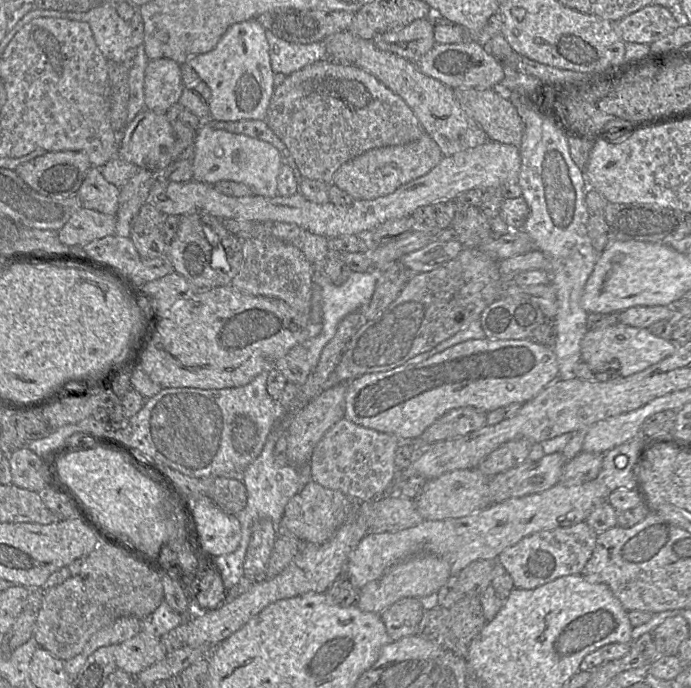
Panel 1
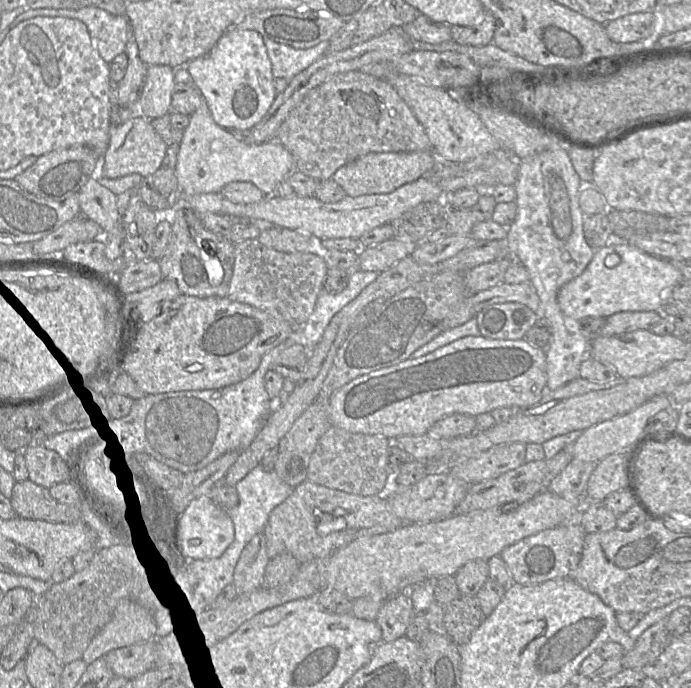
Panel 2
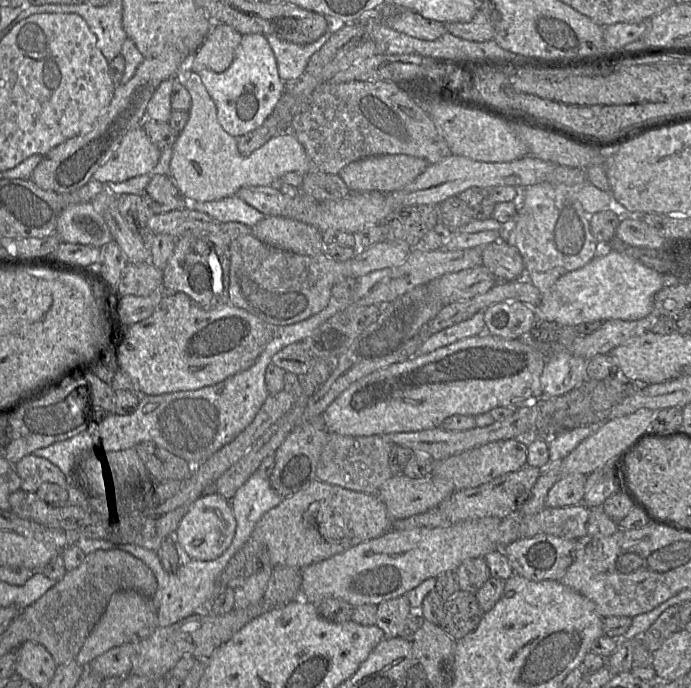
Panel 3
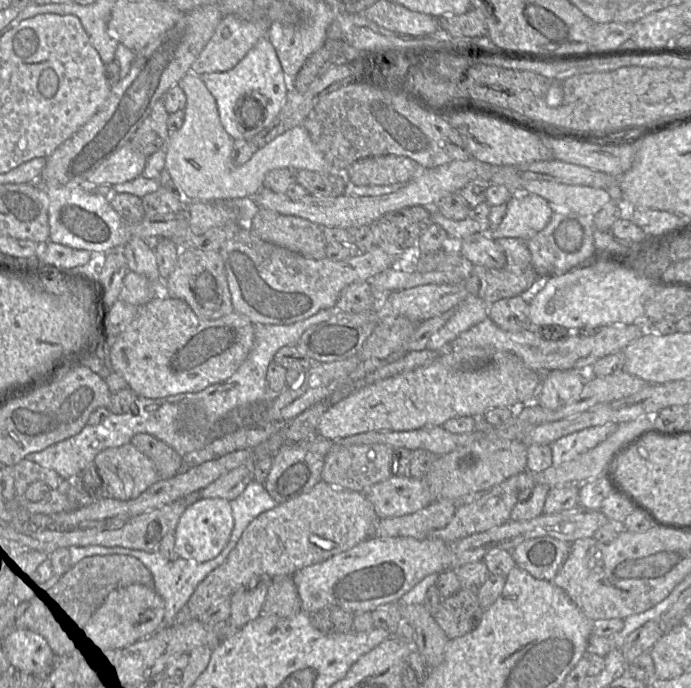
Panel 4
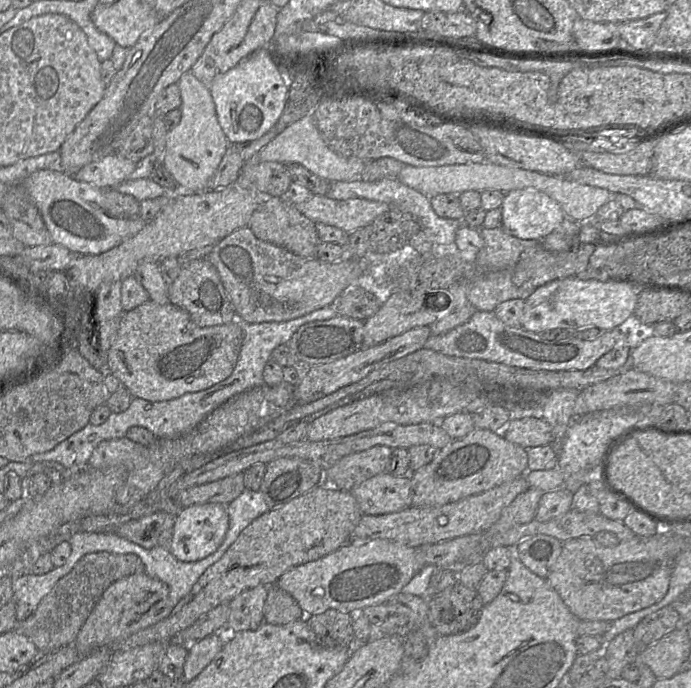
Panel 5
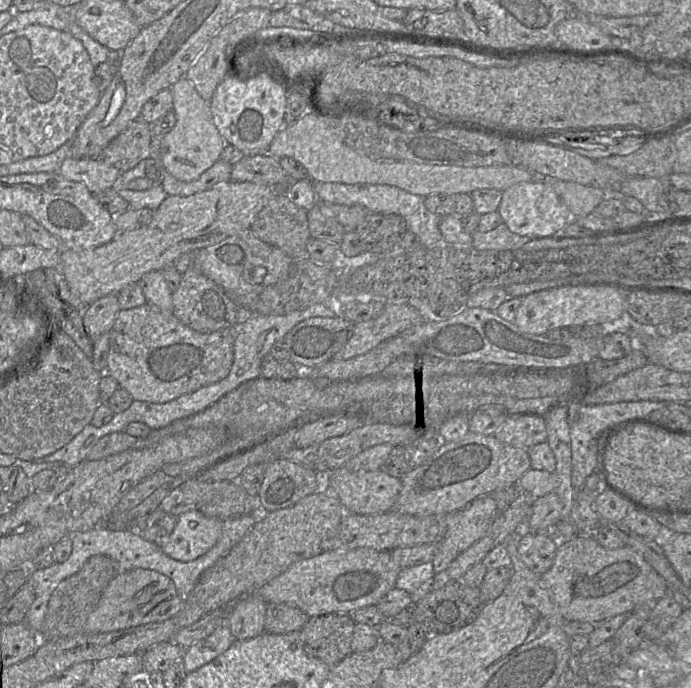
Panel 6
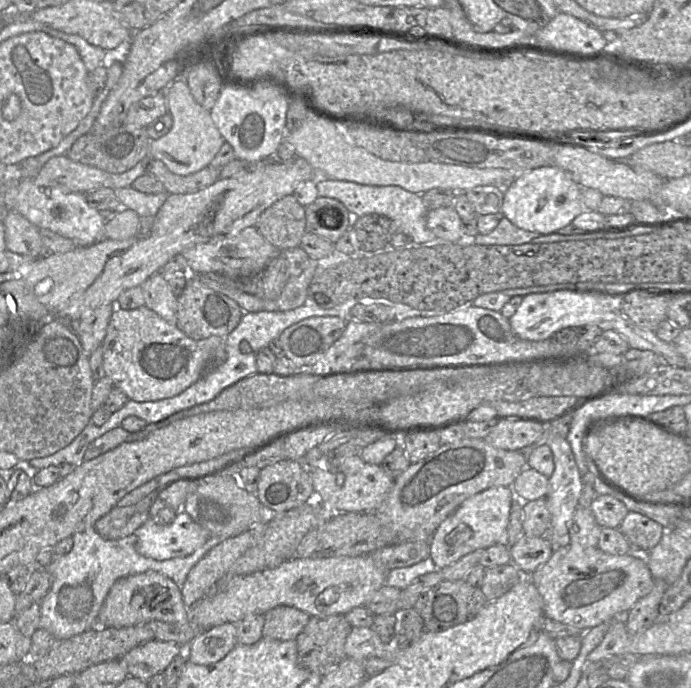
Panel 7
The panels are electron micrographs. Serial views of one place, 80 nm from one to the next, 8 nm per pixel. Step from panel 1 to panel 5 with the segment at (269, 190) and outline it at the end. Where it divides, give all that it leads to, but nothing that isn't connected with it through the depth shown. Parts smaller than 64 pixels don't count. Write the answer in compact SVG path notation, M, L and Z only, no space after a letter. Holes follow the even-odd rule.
M190 72L184 73L177 84L181 95L181 105L179 107L181 119L179 124L166 134L162 163L185 192L203 192L207 189L207 182L219 166L230 143L217 120L215 104L210 89ZM311 114L292 123L271 140L256 155L258 161L272 161L281 164L298 163L313 174L328 181L355 181L360 176L366 161L357 157L343 157L331 150L321 137Z

